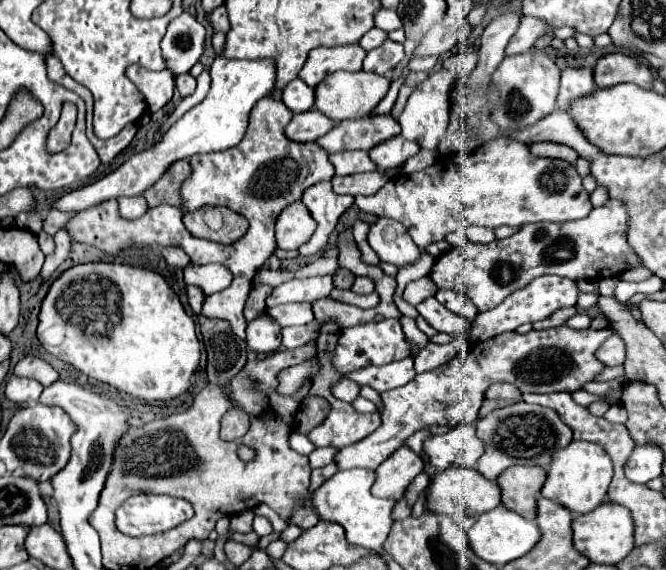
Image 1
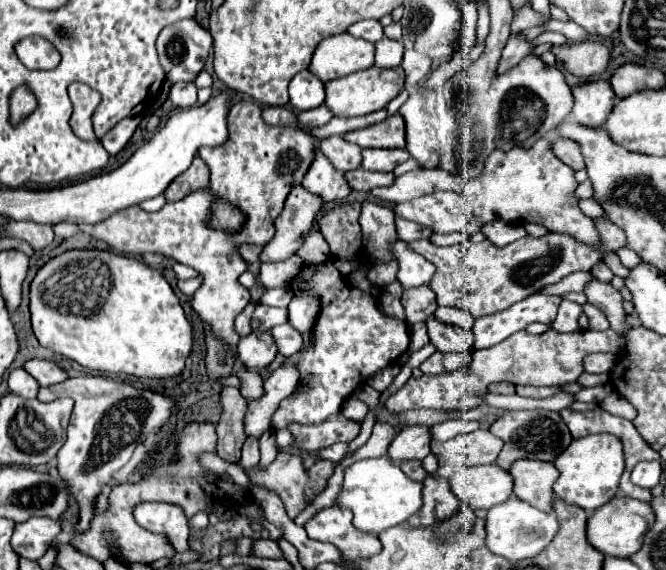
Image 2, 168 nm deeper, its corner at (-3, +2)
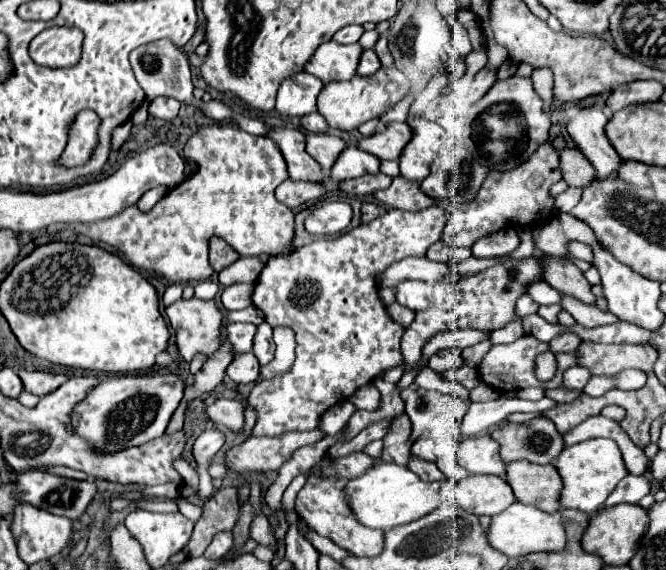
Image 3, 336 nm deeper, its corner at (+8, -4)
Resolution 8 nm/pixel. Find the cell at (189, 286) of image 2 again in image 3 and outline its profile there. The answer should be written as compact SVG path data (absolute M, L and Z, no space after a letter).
M171 284L167 290L165 290L165 296L163 296L163 304L165 306L171 306L173 302L177 302L183 294L183 286L181 284Z

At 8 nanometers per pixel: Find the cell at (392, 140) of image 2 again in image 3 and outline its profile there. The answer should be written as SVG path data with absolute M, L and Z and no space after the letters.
M391 122L385 126L385 130L361 138L357 146L381 160L397 160L409 138L411 138L411 130L405 122Z

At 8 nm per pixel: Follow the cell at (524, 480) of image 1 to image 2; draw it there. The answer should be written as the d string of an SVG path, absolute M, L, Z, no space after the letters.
M516 460L510 470L514 476L514 494L536 506L542 512L552 512L554 504L554 492L552 484L560 476L556 466L552 462L542 460Z

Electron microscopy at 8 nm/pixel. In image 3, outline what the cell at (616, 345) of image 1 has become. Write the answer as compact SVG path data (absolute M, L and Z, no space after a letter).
M571 366L563 374L563 386L583 390L585 384L589 382L589 378L591 378L591 372L585 366Z

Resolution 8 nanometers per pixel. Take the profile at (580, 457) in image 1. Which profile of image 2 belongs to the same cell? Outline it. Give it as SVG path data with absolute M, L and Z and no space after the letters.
M592 434L572 440L572 444L554 460L554 464L560 470L560 478L554 484L556 496L588 512L600 508L618 494L618 482L626 468L622 442L612 434Z

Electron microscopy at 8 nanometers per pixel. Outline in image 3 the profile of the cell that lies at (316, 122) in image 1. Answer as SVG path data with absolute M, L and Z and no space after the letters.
M313 112L313 114L301 116L301 128L305 132L325 132L327 130L327 124L325 124L323 116L319 116L317 112Z

